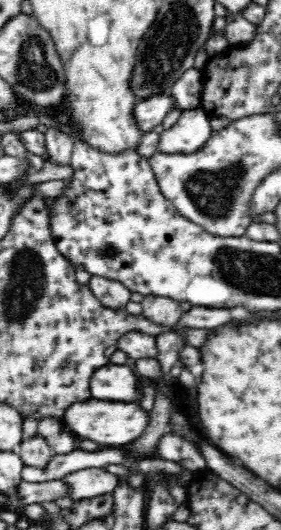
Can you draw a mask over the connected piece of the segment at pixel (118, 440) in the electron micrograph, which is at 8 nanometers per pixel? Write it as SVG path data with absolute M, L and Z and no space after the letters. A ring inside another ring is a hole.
M90 397L88 400L70 404L61 419L62 426L70 430L78 440L88 439L97 442L101 447L124 448L144 434L150 415L144 411L136 400L111 401L98 400Z

